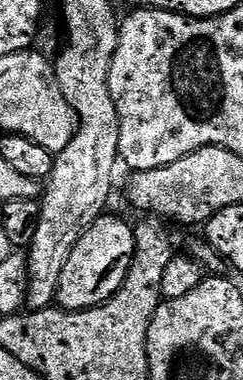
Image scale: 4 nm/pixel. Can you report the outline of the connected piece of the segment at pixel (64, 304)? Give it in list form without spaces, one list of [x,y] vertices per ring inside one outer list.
[[[104,213],[73,245],[69,261],[57,285],[55,303],[64,311],[87,311],[91,307],[109,301],[121,289],[135,256],[135,228],[129,222],[118,219],[112,213]]]

